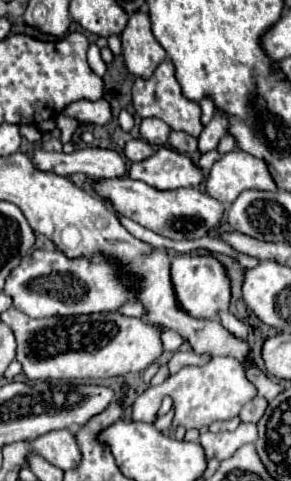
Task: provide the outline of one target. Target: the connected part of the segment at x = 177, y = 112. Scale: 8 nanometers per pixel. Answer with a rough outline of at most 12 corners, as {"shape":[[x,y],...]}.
{"shape":[[174,64],[136,78],[132,104],[140,118],[198,136],[198,102],[182,94]]}

